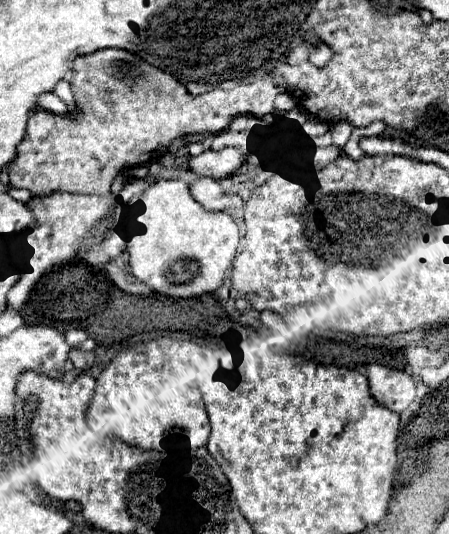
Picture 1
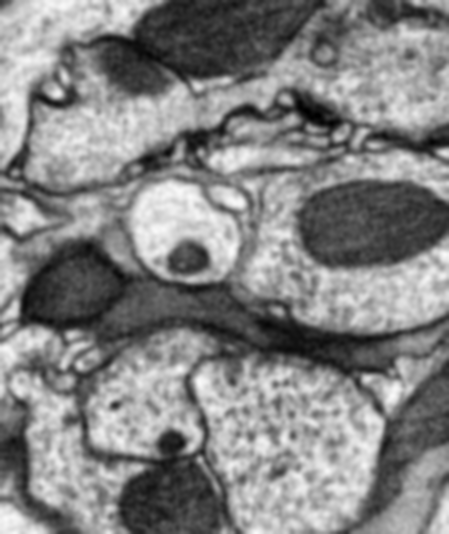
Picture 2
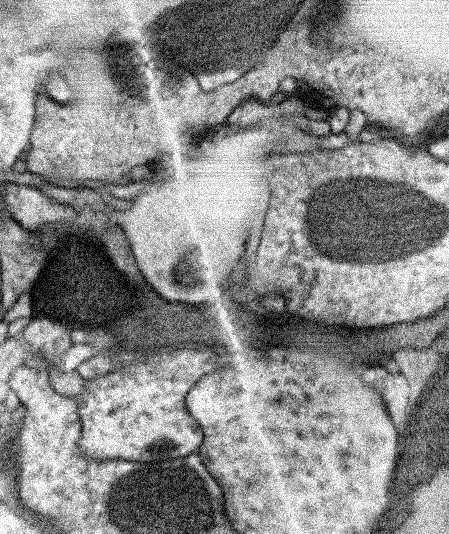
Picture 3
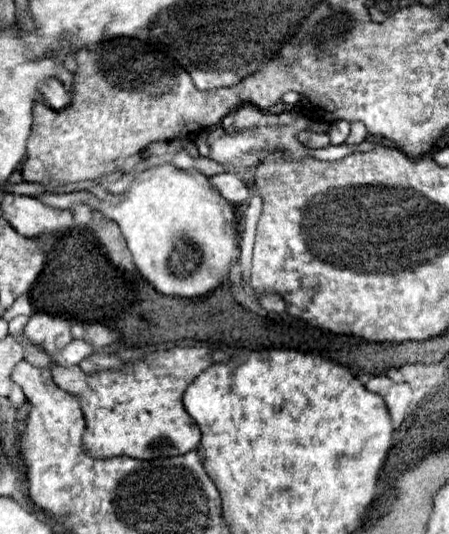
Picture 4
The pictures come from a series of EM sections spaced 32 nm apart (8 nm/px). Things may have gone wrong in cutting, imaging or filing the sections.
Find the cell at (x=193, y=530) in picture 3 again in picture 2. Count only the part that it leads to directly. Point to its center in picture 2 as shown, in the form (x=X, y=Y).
(x=183, y=508)

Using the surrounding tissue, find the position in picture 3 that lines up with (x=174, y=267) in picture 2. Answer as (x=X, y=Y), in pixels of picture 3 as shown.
(x=178, y=284)

